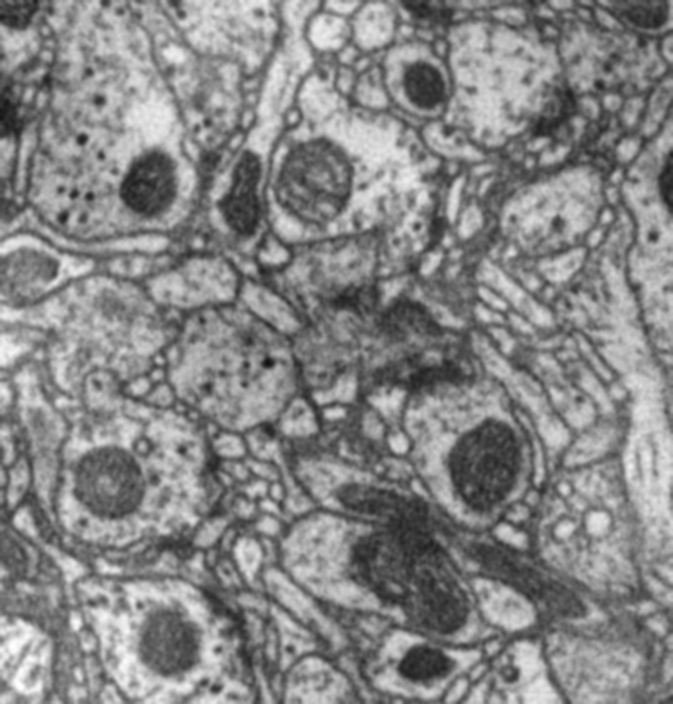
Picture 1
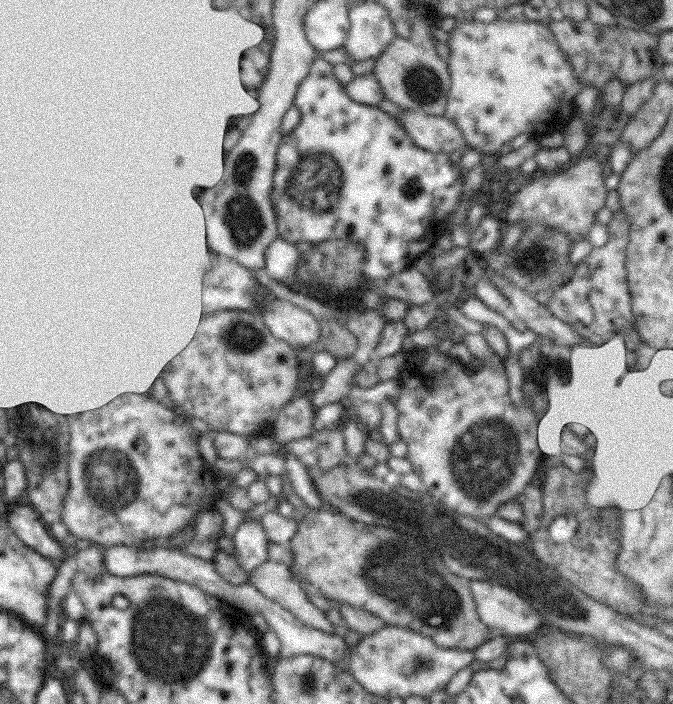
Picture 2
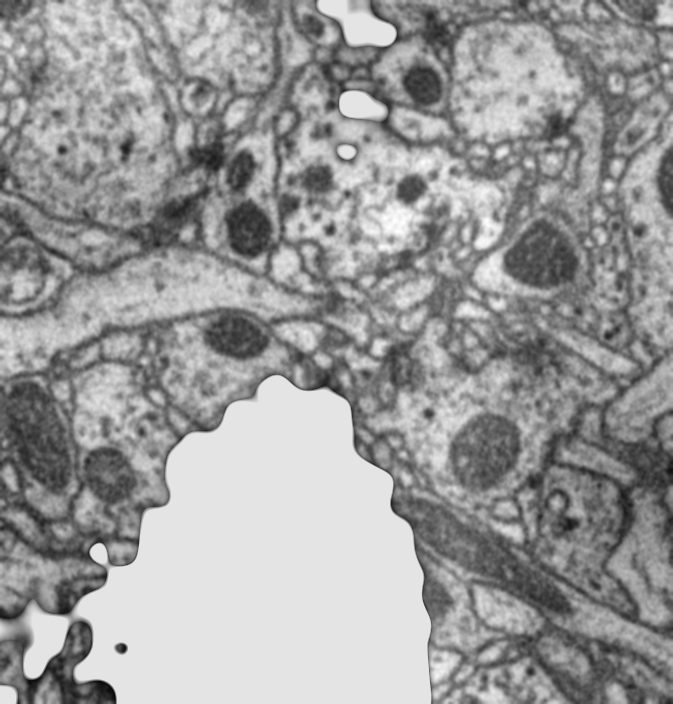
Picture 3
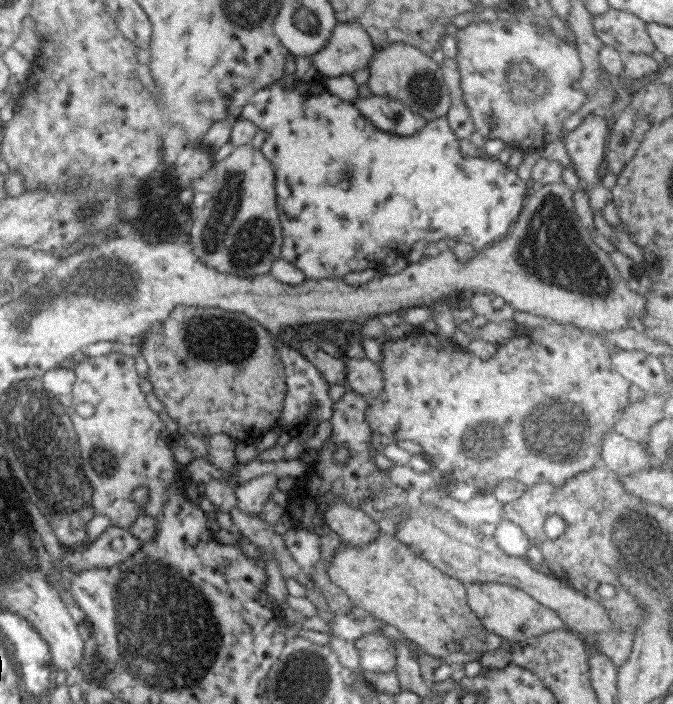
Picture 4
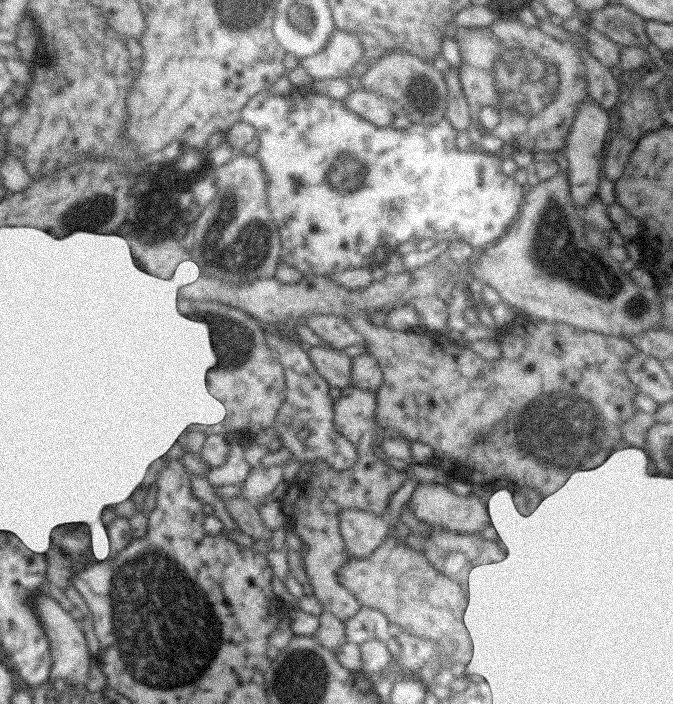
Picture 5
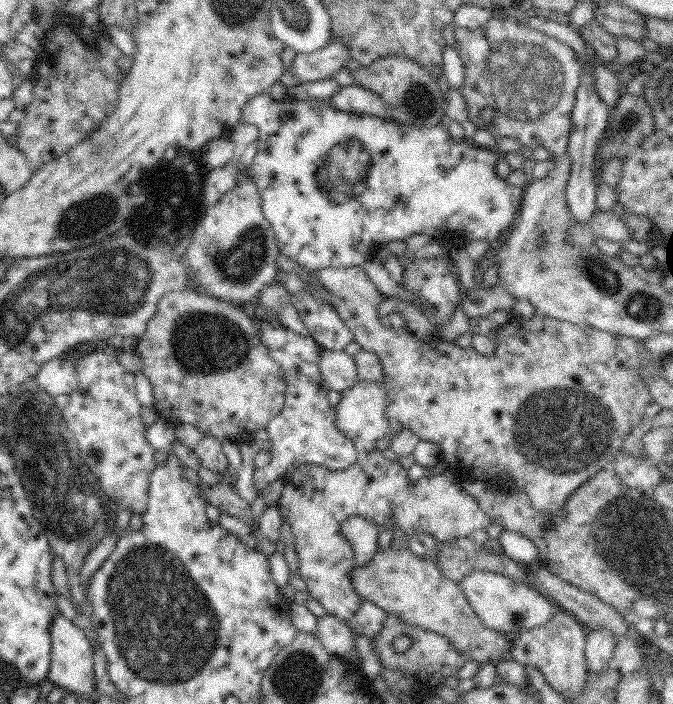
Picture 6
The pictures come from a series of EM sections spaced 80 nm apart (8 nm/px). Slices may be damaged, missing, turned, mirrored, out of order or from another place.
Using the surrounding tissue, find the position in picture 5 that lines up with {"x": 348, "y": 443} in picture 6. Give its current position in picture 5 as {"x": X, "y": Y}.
{"x": 348, "y": 443}

